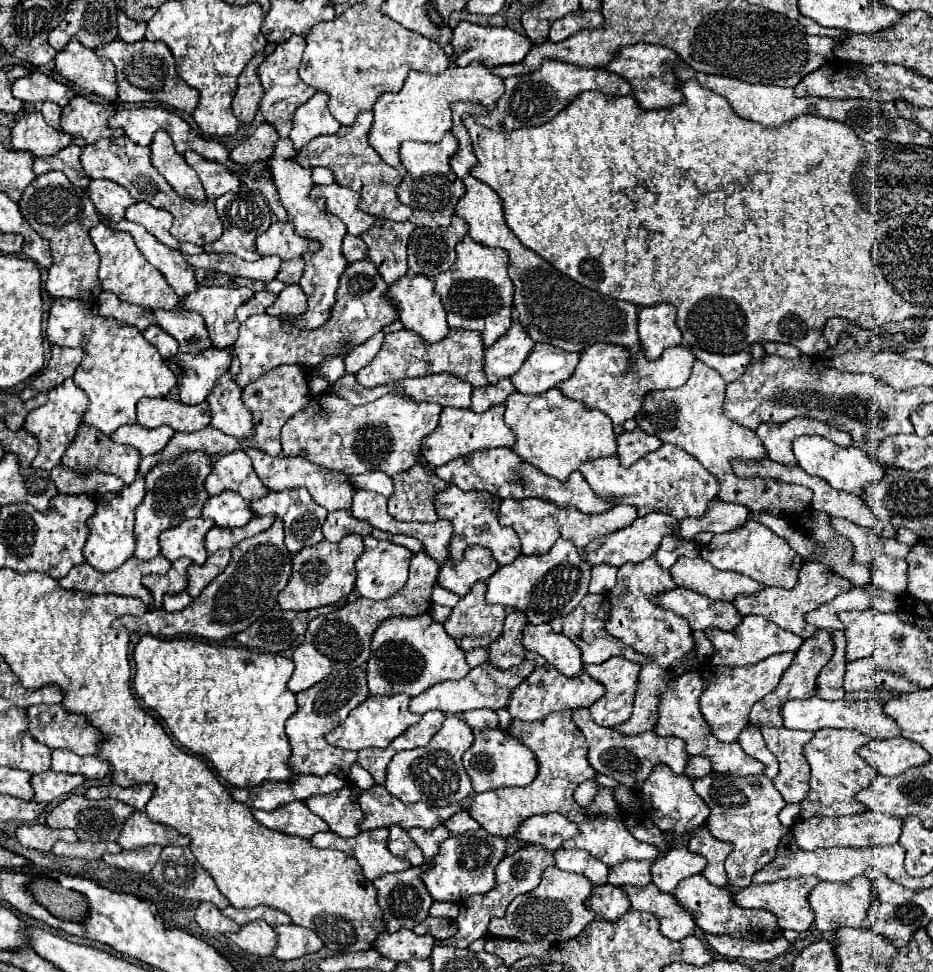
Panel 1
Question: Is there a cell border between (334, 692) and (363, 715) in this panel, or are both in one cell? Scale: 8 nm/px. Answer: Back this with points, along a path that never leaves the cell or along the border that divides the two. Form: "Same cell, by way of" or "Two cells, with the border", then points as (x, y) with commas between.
Two cells, with the border (358, 752), (329, 745), (325, 741), (325, 735), (341, 725), (349, 716), (349, 713), (352, 713), (355, 707), (361, 705), (370, 696)

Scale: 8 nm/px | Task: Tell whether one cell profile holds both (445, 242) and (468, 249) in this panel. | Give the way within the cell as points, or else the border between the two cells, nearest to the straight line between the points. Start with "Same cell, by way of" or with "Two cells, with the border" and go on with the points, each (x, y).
Two cells, with the border (434, 280), (437, 275), (451, 268), (451, 265), (456, 261), (456, 246), (468, 234)

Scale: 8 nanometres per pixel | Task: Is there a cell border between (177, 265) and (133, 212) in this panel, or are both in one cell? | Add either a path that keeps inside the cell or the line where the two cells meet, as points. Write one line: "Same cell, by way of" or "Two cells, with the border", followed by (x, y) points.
Two cells, with the border (125, 219), (142, 225), (161, 243), (180, 251)

